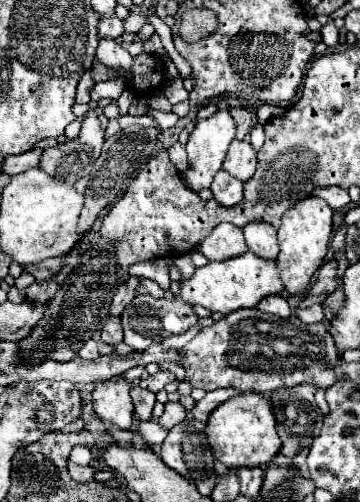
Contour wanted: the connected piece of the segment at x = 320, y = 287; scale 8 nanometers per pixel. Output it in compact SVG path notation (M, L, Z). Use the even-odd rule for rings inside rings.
M326 262L320 270L318 270L318 278L312 286L312 290L308 292L308 296L300 302L300 308L308 308L312 304L322 304L326 300L326 296L330 296L336 288L338 288L338 266L336 262Z

